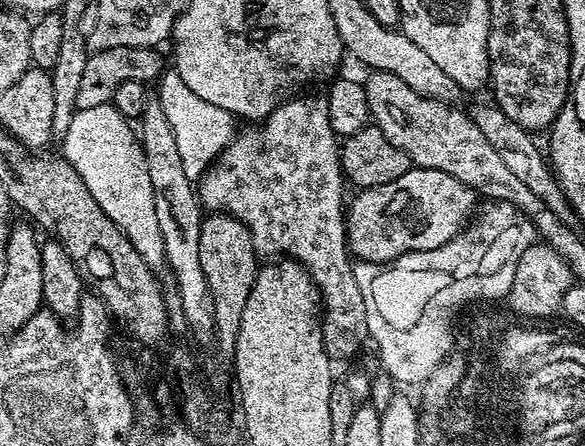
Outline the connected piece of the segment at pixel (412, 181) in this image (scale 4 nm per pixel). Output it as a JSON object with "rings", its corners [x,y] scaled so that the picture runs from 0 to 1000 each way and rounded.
{"rings":[[[701,377],[668,413],[648,413],[626,426],[612,424],[603,455],[595,455],[590,484],[590,529],[597,547],[598,572],[619,587],[656,592],[674,587],[684,570],[711,561],[735,561],[764,547],[788,525],[791,509],[810,487],[819,444],[798,413],[764,395],[764,386]]]}

